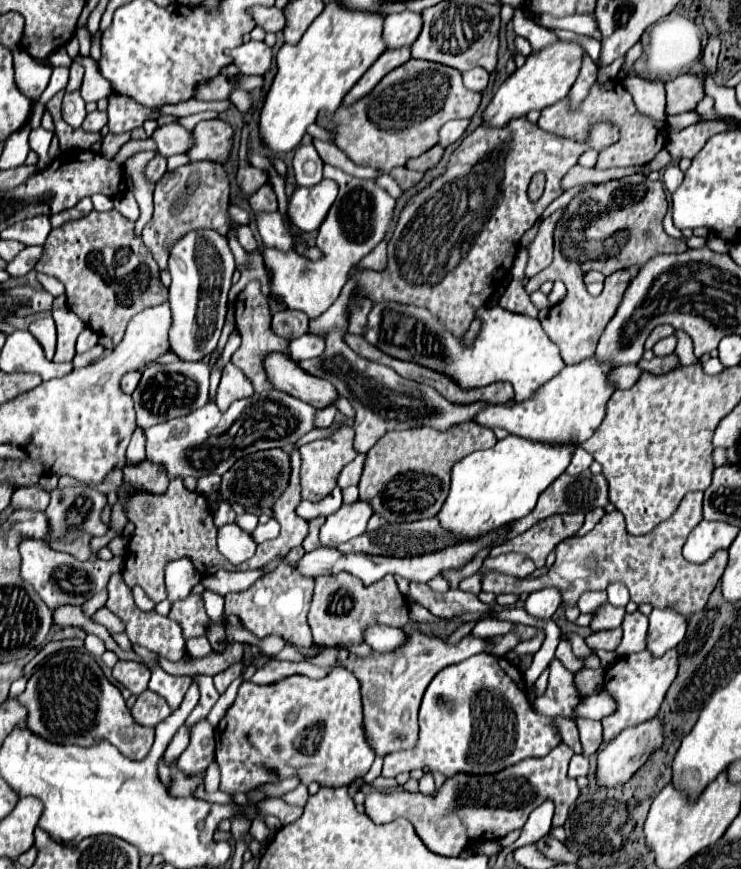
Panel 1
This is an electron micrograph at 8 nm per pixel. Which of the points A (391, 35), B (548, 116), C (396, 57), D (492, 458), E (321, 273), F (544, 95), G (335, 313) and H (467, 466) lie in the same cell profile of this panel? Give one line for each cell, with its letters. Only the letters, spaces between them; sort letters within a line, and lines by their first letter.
A
B
C
D H
E
F
G

